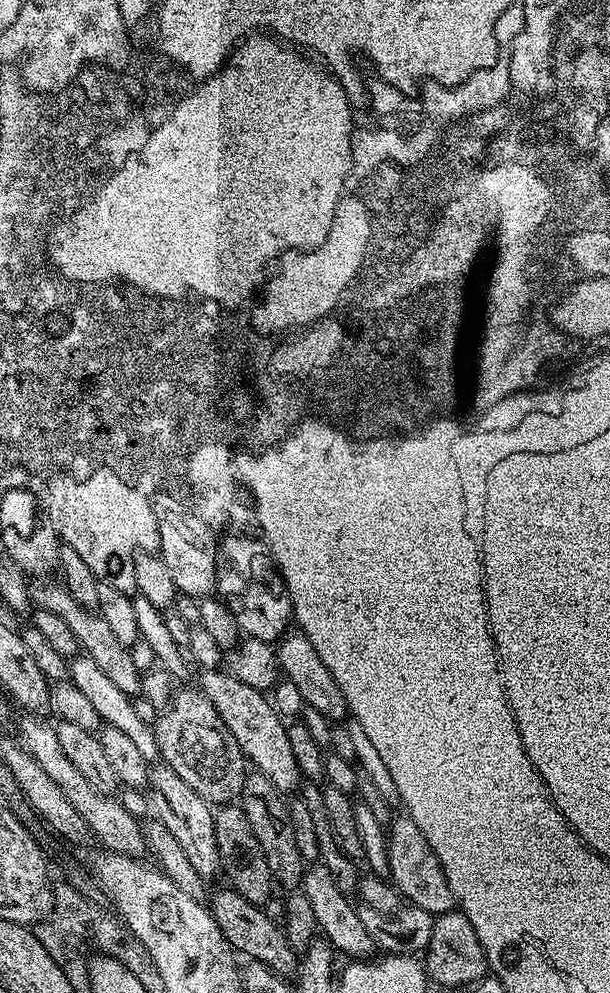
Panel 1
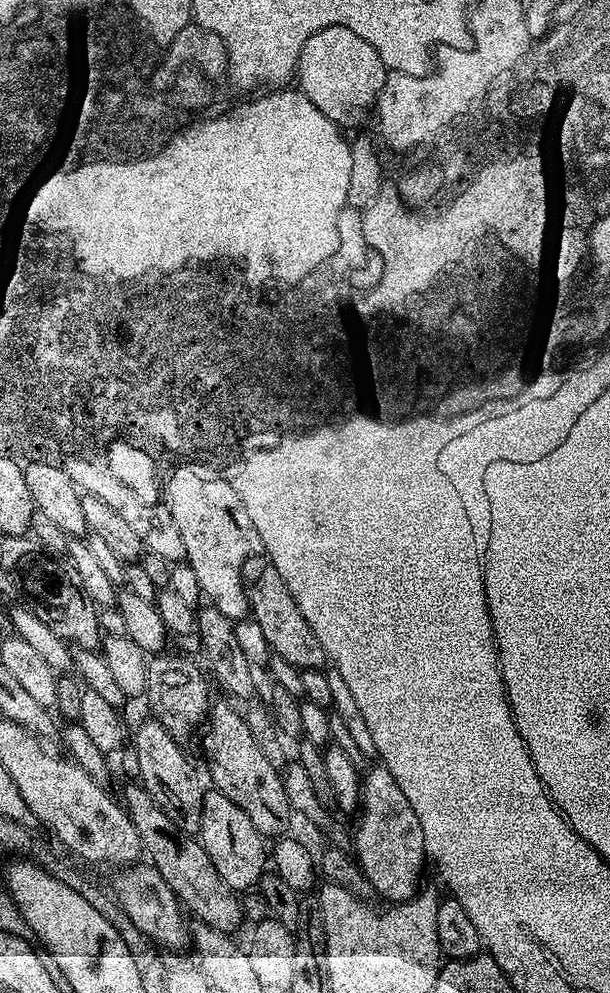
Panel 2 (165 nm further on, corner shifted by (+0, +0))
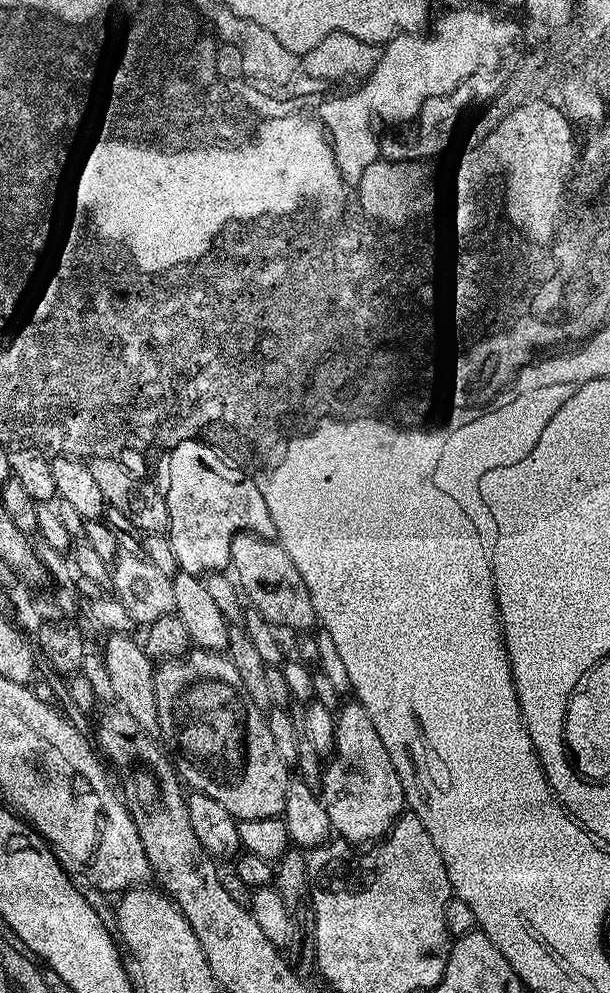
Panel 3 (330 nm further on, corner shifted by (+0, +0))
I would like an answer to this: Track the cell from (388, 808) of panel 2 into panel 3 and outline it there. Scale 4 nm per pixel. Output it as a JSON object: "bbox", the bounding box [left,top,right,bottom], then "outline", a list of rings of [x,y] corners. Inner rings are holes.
{"bbox":[318,702,406,846],"outline":[[[359,702],[351,703],[336,712],[336,733],[330,759],[322,768],[318,795],[329,815],[331,831],[349,844],[364,846],[392,831],[393,824],[405,811],[406,801],[398,770],[390,762],[390,753],[382,746],[370,714]]]}

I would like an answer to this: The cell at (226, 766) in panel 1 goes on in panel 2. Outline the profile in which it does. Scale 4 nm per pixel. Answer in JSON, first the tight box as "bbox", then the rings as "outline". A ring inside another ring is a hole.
{"bbox":[144,654,212,740],"outline":[[[158,654],[148,661],[147,690],[144,700],[148,702],[151,710],[149,713],[153,719],[162,722],[172,736],[178,740],[184,740],[184,737],[193,732],[196,724],[207,717],[212,698],[209,698],[207,675],[194,663],[196,661],[178,654],[166,655]]]}

